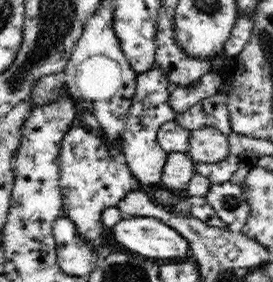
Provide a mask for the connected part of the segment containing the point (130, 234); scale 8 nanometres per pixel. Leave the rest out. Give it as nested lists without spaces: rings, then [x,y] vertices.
[[[126,217],[110,228],[111,240],[118,249],[146,259],[186,258],[192,255],[188,239],[155,217]]]

